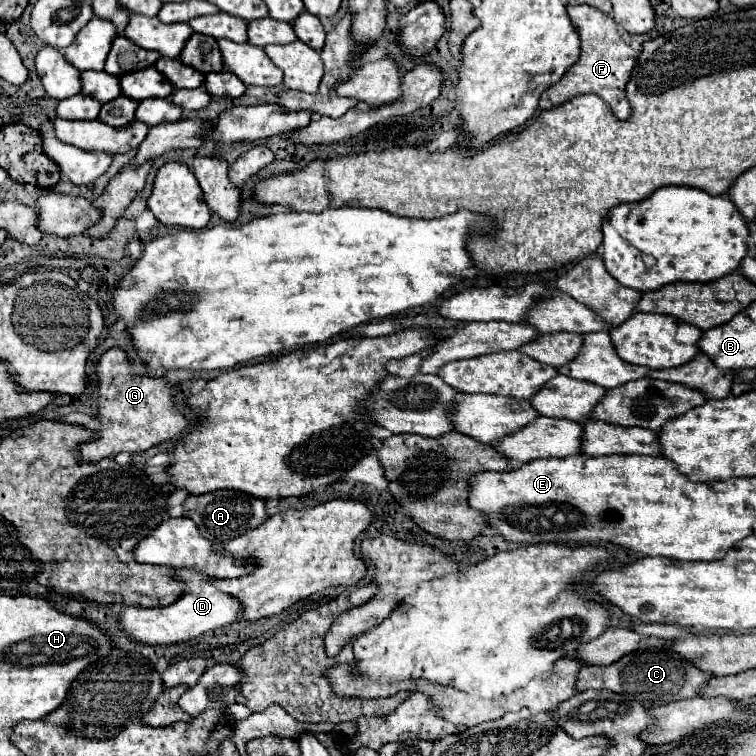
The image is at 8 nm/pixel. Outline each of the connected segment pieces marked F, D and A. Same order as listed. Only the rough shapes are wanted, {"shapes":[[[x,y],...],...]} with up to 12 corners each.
{"shapes":[[[570,4],[578,62],[548,88],[554,106],[596,94],[620,120],[638,52],[608,14]],[[176,570],[186,588],[160,608],[124,608],[144,644],[176,644],[240,620],[216,578]],[[238,490],[188,496],[202,536],[228,542],[268,518],[266,500]]]}

